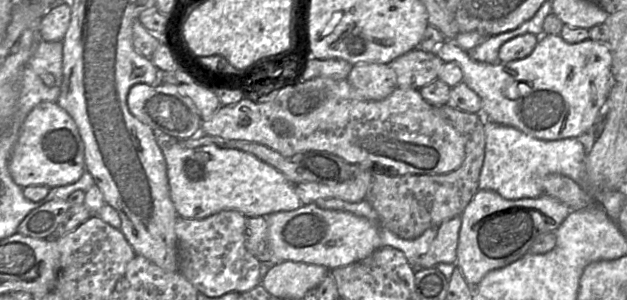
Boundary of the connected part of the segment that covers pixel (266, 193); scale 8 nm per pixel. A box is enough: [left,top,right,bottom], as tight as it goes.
[154,130,302,219]

